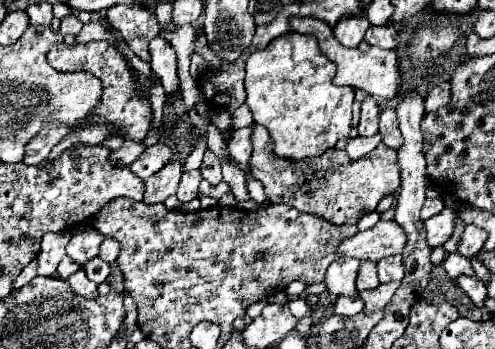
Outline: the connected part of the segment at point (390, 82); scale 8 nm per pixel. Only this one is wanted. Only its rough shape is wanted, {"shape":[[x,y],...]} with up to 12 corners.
{"shape":[[292,18],[338,66],[334,84],[376,98],[398,92],[396,52],[344,48],[318,18]]}

